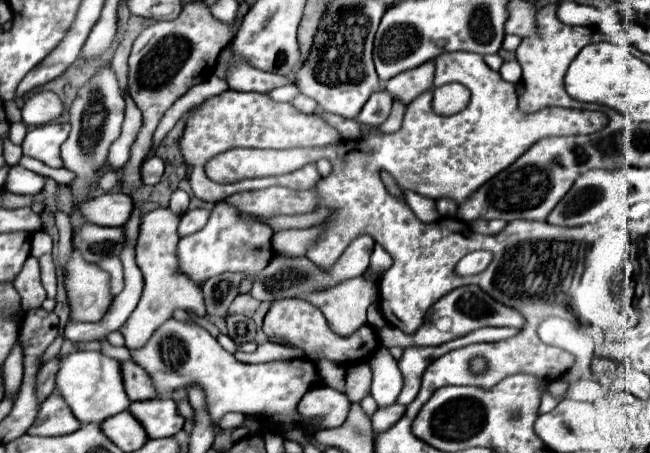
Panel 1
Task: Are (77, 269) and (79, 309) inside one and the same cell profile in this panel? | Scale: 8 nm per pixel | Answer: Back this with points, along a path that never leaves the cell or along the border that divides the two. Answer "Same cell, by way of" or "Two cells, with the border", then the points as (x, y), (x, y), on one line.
Same cell, by way of (76, 289)

